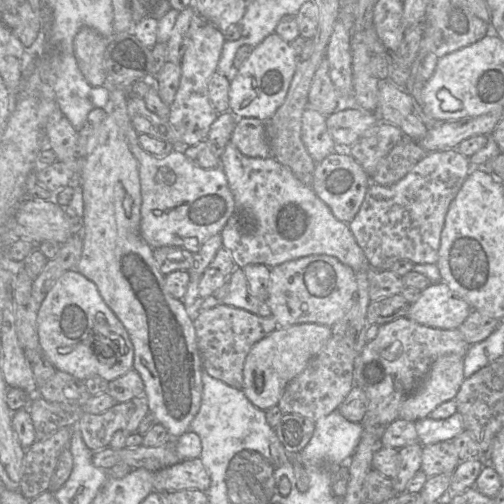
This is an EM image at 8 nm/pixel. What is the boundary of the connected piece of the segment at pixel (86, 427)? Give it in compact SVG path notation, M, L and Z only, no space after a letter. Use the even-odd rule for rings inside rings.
M143 394L127 402L117 402L101 414L83 412L77 428L85 445L91 451L98 451L110 445L112 436L118 430L137 432L140 422L148 413L148 400Z

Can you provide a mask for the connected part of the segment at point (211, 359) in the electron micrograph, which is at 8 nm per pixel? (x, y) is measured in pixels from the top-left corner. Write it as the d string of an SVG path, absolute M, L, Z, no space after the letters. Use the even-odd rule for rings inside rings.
M220 304L200 311L194 320L197 345L203 370L211 377L236 389L243 387L243 369L251 348L278 328L272 317L260 317L246 310Z

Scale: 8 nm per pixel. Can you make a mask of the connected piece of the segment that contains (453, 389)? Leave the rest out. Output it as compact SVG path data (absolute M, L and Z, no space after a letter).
M455 354L439 357L421 384L402 402L399 418L417 422L442 403L455 400L465 380L464 358Z

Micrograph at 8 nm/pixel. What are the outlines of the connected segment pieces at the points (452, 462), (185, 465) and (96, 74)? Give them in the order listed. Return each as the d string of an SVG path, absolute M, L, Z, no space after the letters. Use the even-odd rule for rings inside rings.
M452 440L423 446L421 470L428 478L440 474L453 474L460 462Z
M200 458L183 460L154 472L153 488L157 493L187 489L206 492L211 478Z
M83 27L73 41L74 55L78 67L91 86L106 84L104 52L107 39L89 27Z

